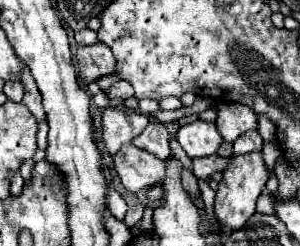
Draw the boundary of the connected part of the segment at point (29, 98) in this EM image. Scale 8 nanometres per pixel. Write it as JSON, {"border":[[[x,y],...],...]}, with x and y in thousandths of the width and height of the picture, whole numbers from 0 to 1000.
{"border":[[[87,264],[73,272],[73,346],[80,346],[80,402],[73,419],[100,443],[100,459],[127,484],[127,492],[147,492],[153,484],[153,459],[140,443],[140,386],[113,337],[113,313],[100,305],[100,280],[87,280]]]}

